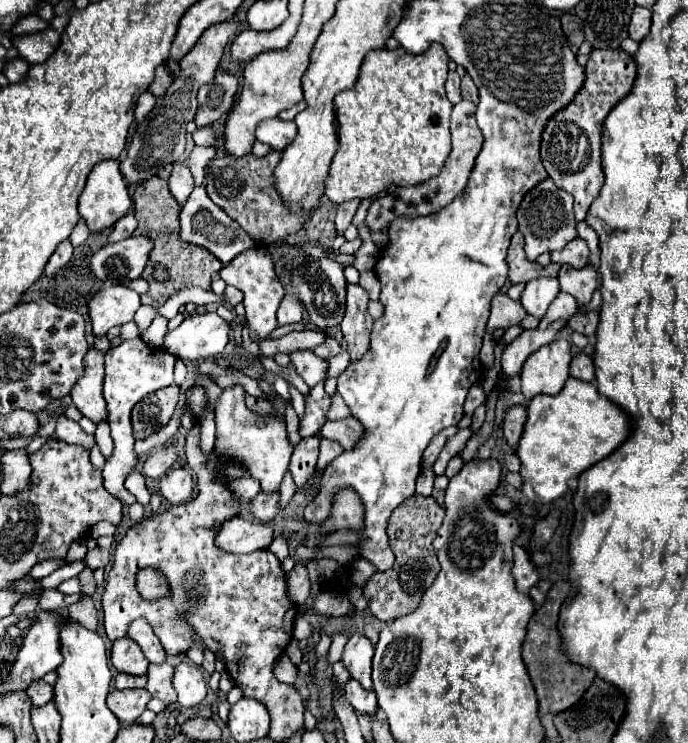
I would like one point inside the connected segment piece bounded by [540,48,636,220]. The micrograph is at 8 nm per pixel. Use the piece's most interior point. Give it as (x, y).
(570, 151)

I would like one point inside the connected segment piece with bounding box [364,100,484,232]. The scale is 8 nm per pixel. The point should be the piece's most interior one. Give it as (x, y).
(411, 201)

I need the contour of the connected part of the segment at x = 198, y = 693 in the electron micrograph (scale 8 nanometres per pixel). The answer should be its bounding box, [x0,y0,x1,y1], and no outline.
[172,662,206,708]

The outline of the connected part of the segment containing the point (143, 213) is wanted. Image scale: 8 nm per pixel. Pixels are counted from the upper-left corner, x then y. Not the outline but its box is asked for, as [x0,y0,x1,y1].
[134,176,222,306]

